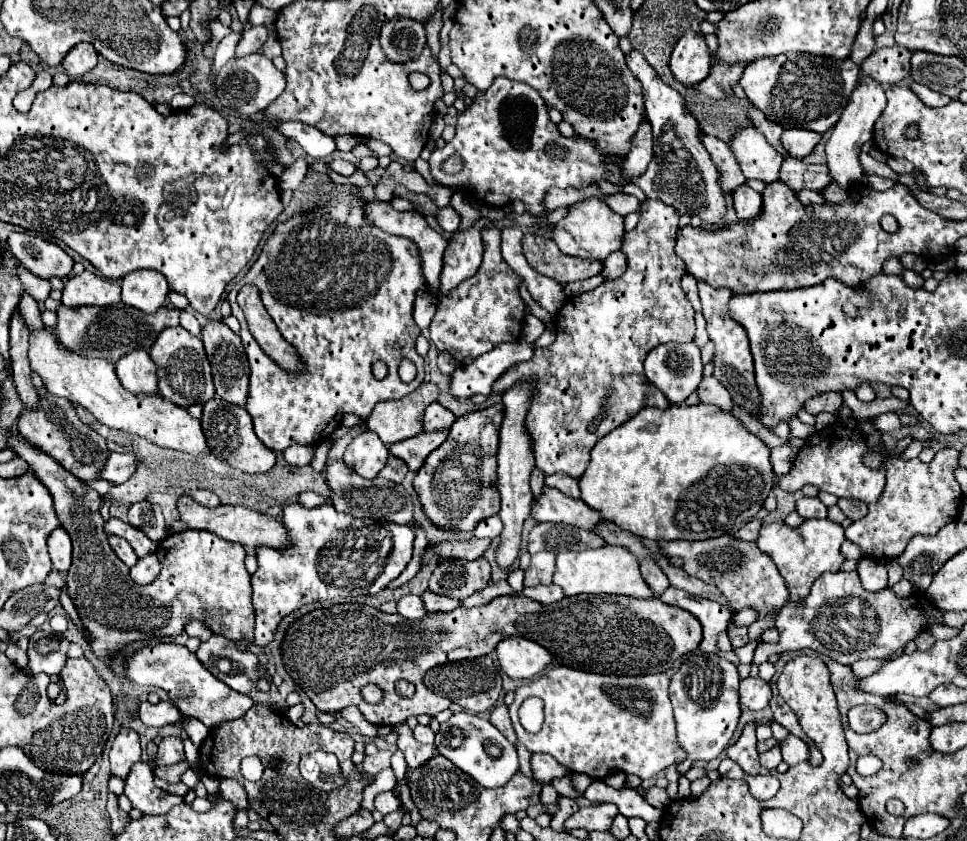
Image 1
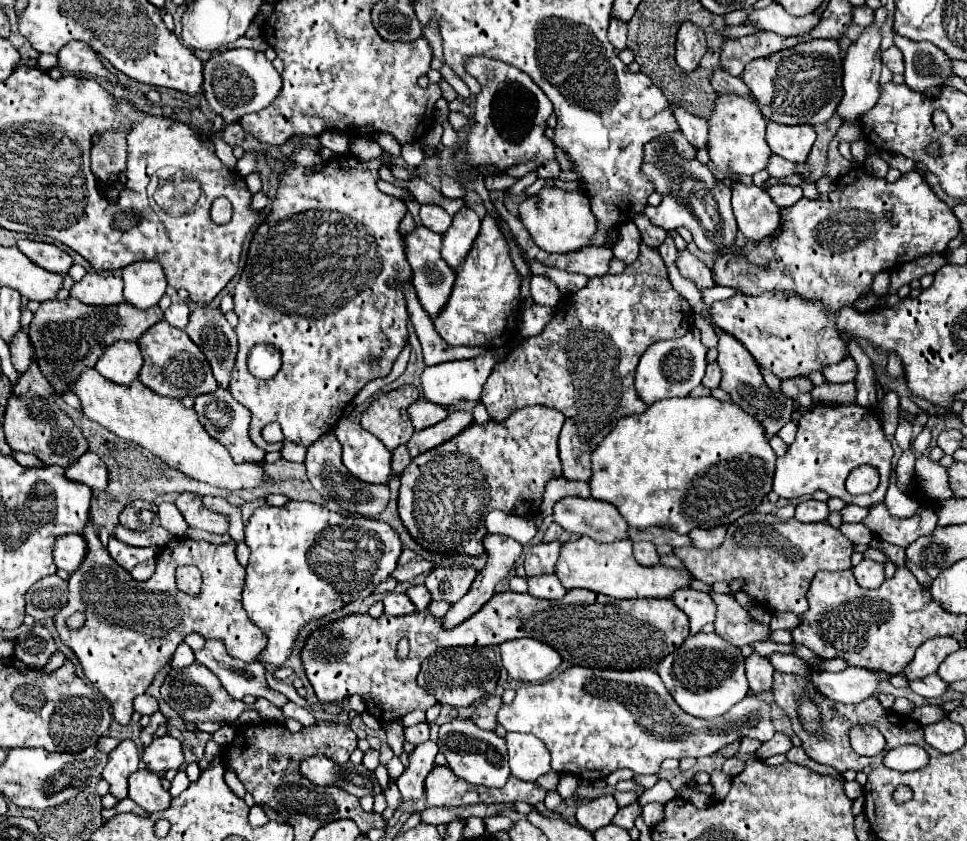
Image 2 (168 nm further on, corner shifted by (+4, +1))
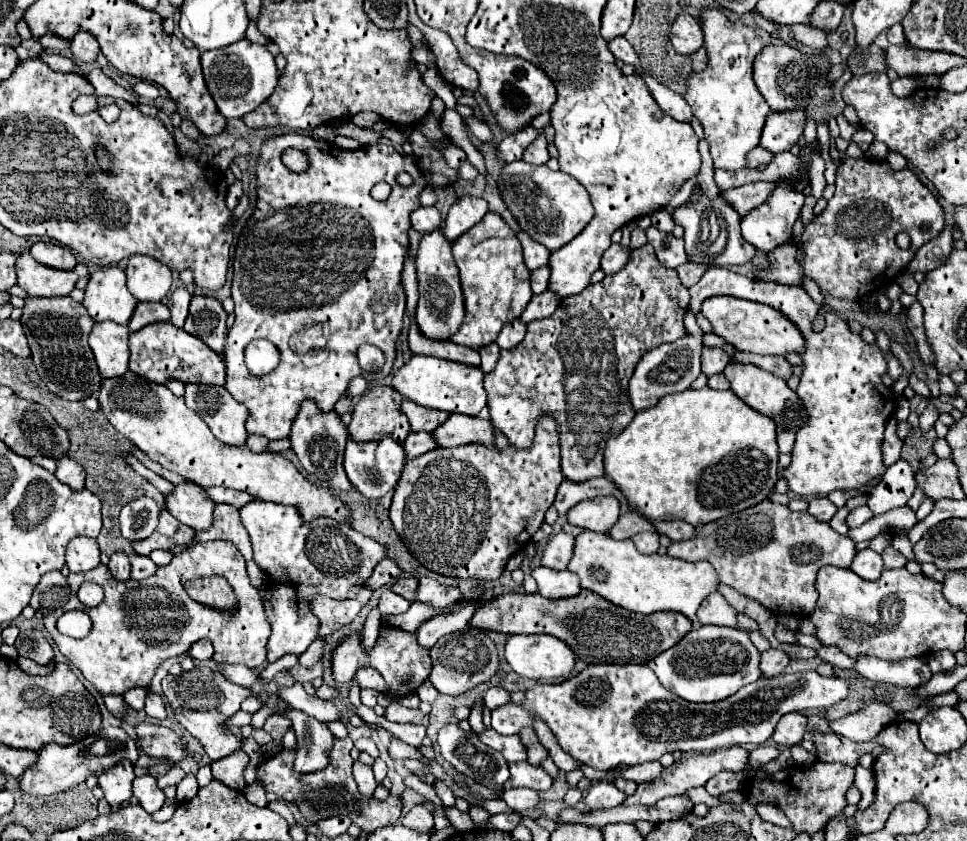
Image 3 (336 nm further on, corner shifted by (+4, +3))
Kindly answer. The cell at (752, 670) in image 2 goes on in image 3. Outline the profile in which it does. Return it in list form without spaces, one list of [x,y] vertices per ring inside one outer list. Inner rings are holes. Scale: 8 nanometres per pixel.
[[[770,648],[770,650],[762,652],[762,660],[760,660],[762,674],[768,676],[768,678],[774,678],[774,676],[778,676],[778,674],[784,672],[784,668],[788,666],[788,662],[790,662],[790,656],[784,650]]]

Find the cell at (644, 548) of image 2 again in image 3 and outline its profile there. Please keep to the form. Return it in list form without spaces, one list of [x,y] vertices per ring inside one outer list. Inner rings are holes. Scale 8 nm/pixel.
[[[640,532],[632,536],[632,542],[642,554],[654,554],[658,550],[658,538],[660,538],[658,532]]]

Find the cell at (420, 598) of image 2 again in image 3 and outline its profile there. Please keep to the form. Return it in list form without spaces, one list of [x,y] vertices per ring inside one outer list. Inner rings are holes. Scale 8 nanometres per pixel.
[[[400,578],[398,582],[392,584],[392,590],[400,596],[404,596],[406,600],[414,602],[414,596],[416,596],[416,588],[418,588],[418,580],[416,578]]]

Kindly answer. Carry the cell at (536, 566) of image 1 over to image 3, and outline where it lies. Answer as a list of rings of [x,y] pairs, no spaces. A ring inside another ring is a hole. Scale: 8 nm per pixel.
[[[558,532],[544,548],[542,564],[554,570],[566,570],[574,552],[574,536],[566,532]]]

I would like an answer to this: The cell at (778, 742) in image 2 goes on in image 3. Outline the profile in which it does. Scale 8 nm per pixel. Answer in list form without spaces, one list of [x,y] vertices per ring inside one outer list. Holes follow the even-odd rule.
[[[794,712],[794,714],[786,714],[782,716],[782,722],[778,722],[774,734],[772,734],[772,740],[778,744],[778,746],[794,746],[802,740],[804,732],[806,732],[806,724],[808,724],[808,718],[800,712]]]

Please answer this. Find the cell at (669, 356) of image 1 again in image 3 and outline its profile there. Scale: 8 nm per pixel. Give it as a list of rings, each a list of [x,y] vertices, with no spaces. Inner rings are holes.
[[[688,310],[686,312],[686,330],[688,336],[672,342],[672,344],[662,344],[650,352],[646,352],[642,356],[642,360],[638,362],[632,378],[630,378],[630,386],[628,386],[628,396],[632,402],[632,408],[636,412],[648,410],[652,408],[660,398],[674,394],[674,392],[682,392],[686,388],[690,388],[690,384],[698,378],[700,374],[700,354],[702,354],[702,330],[696,324],[694,312]]]

